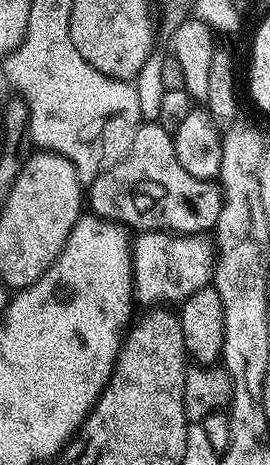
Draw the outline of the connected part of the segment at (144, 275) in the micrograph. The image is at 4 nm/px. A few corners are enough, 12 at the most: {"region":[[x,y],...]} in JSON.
{"region":[[144,231],[131,246],[134,297],[182,303],[209,288],[207,236]]}

